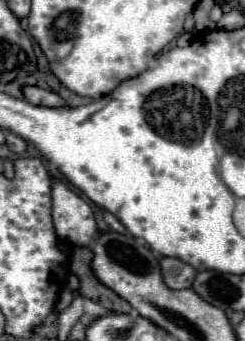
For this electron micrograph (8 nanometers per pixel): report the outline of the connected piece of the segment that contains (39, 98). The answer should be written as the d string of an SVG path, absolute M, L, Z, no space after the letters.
M23 87L21 89L23 91L23 95L25 95L25 99L29 101L29 103L33 103L33 105L45 105L45 107L65 107L65 101L59 97L59 95L55 95L55 93L51 93L51 91L45 91L45 89L41 89L41 87Z

